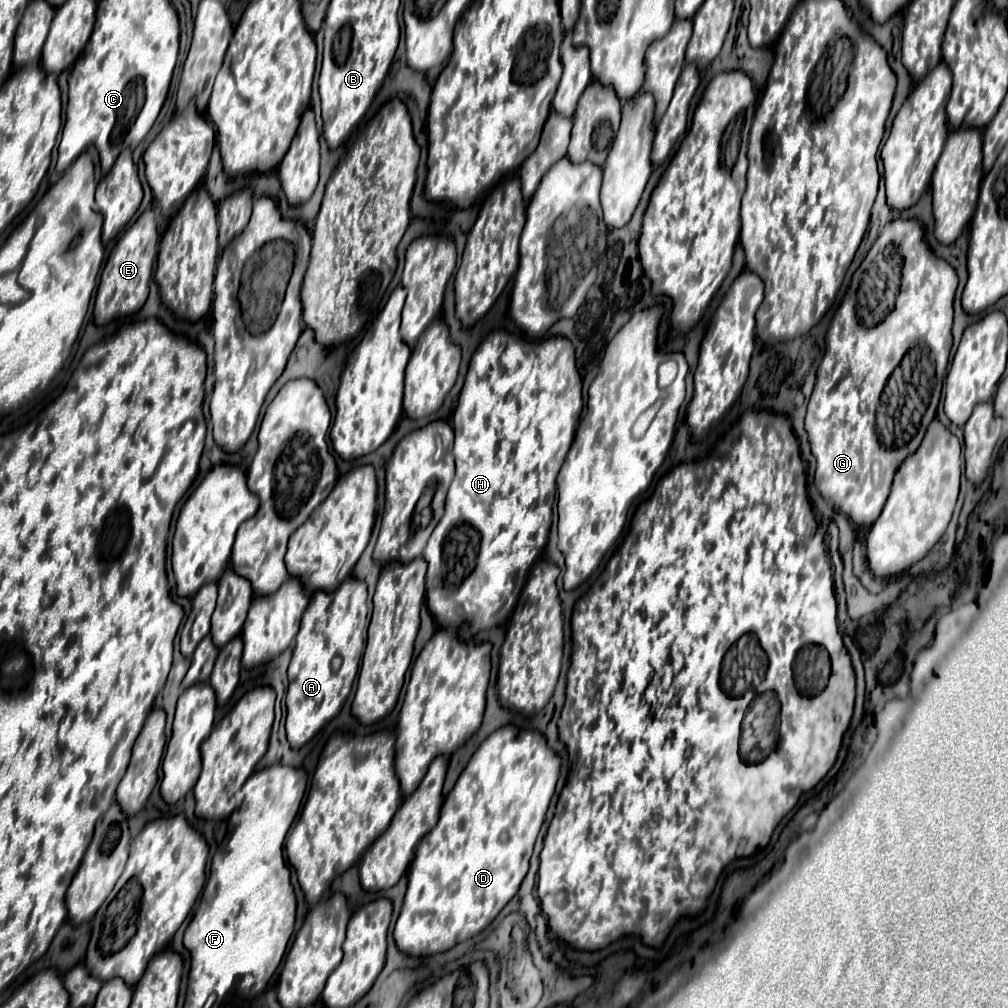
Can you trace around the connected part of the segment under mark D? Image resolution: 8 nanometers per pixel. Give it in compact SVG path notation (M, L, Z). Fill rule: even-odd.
M507 724L483 740L453 790L447 794L437 826L417 844L415 860L409 870L405 902L393 932L399 950L411 956L445 952L489 926L501 908L515 896L529 870L533 842L545 820L559 780L559 770L561 758L547 746L545 736L537 730L521 730Z

